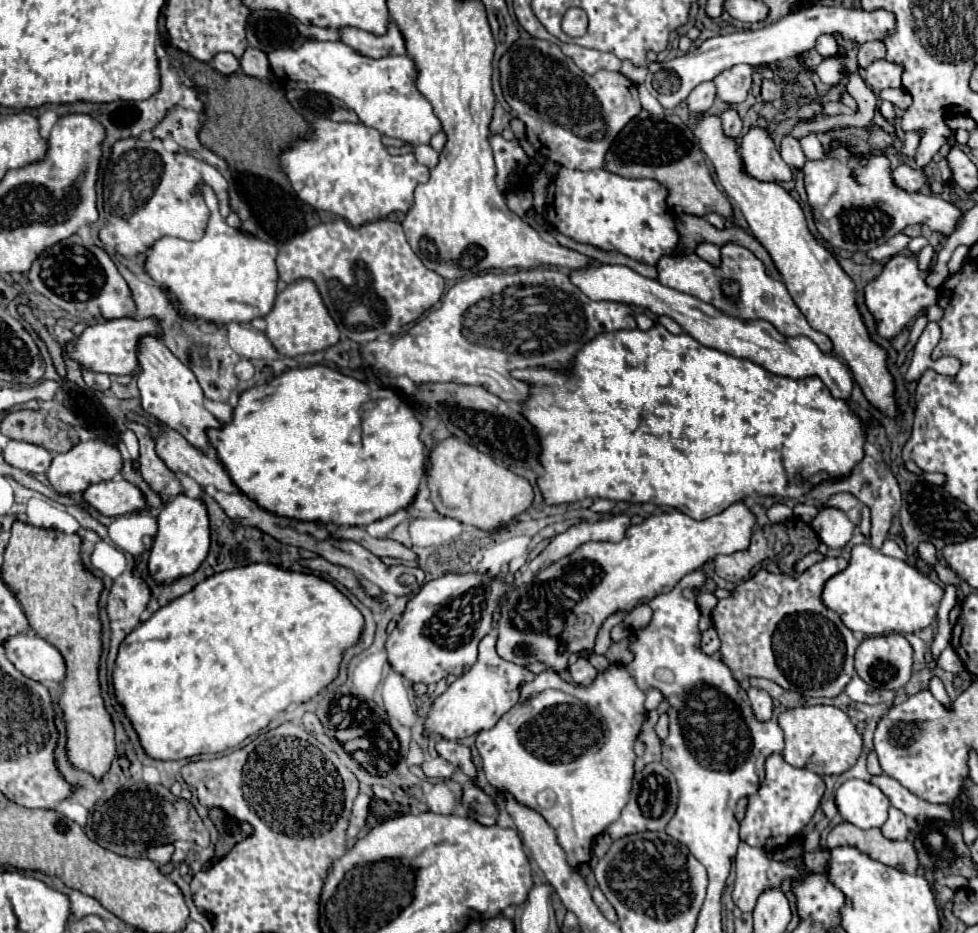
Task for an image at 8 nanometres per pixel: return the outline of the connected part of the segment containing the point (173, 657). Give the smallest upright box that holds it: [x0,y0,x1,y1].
[112,564,364,760]

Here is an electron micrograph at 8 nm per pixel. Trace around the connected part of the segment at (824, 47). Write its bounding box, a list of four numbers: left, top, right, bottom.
[814,34,838,58]

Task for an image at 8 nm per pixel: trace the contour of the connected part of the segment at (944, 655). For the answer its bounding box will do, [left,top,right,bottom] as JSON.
[938,646,962,674]

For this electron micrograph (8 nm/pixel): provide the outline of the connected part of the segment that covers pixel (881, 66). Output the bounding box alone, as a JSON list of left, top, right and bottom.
[864,60,902,90]

